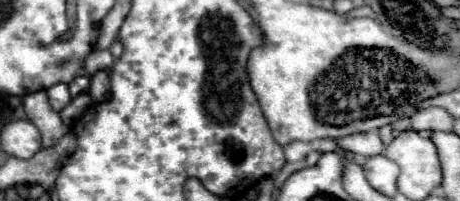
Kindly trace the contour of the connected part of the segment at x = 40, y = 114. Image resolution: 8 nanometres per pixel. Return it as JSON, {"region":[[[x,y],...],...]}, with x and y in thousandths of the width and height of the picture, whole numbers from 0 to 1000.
{"region":[[[98,453],[54,473],[54,562],[63,602],[72,602],[89,652],[93,731],[115,731],[146,662],[146,632],[133,602],[128,562],[111,542]]]}

